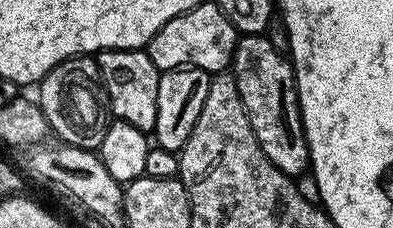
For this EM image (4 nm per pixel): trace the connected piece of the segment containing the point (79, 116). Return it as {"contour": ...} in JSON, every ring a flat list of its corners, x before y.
{"contour":[[93,56,69,57,64,63,52,67,48,75,37,82,36,100,44,111,47,126,59,142,74,145,77,149,98,151,106,134,106,126,112,120,106,99,102,72]]}

